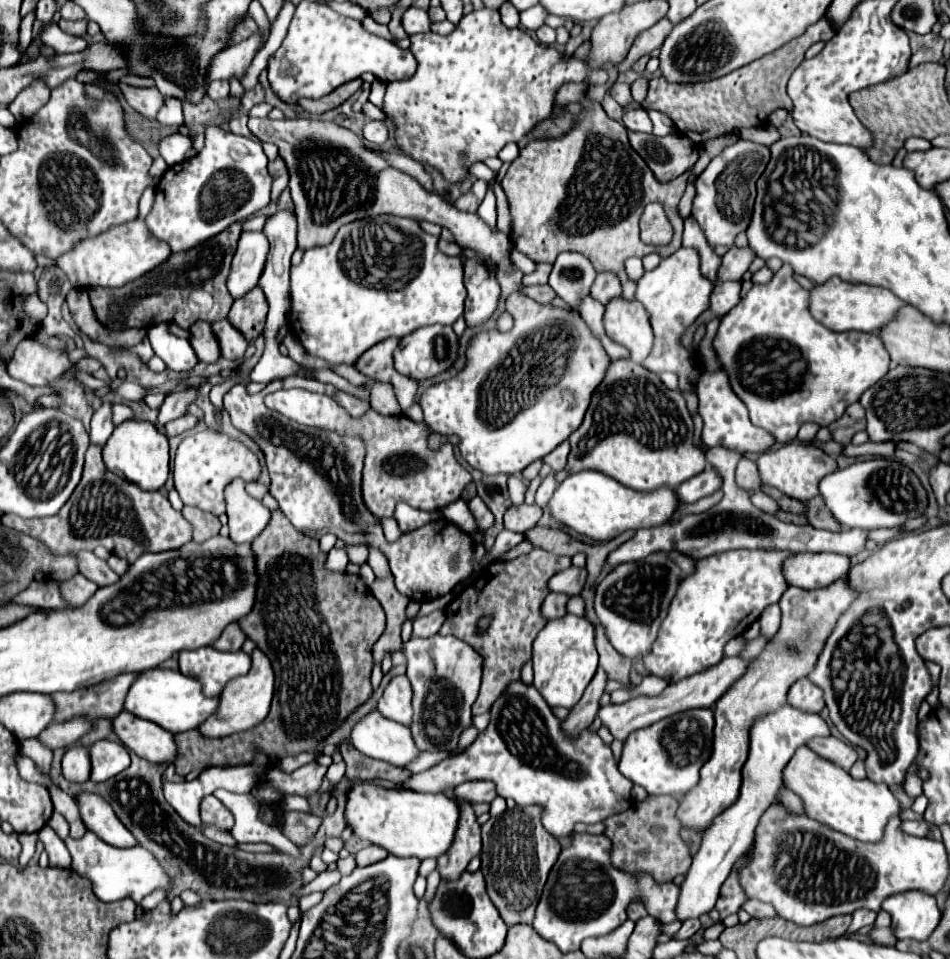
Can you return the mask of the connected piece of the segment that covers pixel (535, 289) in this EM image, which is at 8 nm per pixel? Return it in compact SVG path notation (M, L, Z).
M521 285L519 291L521 291L523 295L527 295L527 297L531 297L531 299L543 303L543 305L545 305L545 303L551 303L553 297L555 297L555 293L553 293L553 289L551 289L549 285L533 285L533 287Z

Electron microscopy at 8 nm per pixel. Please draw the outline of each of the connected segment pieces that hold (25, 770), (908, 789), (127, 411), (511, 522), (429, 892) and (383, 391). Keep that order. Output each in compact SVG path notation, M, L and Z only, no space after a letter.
M17 753L15 765L17 765L17 769L19 769L19 775L21 775L25 781L41 783L41 785L45 785L45 787L51 787L51 779L49 779L49 777L43 777L43 775L37 771L35 763L33 763L29 757L25 757L23 753Z
M911 767L911 769L909 769L903 789L905 789L905 793L907 793L911 799L915 799L917 795L921 795L921 779L917 777L917 767Z
M123 403L113 405L113 423L115 425L119 425L119 423L131 419L131 417L133 417L133 409L129 405L123 405Z
M513 505L507 513L505 513L505 527L517 533L525 533L527 529L535 527L539 517L541 517L541 509L537 509L537 505Z
M437 869L431 872L427 877L427 887L424 894L424 899L426 903L429 903L429 901L431 901L431 899L433 898L433 895L435 894L435 891L440 881L441 881L441 877Z
M373 383L371 385L371 409L381 415L399 415L401 407L393 397L393 387L389 383Z

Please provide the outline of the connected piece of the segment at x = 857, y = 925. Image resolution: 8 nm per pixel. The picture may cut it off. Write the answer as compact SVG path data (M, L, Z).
M857 909L851 917L853 917L853 921L851 921L849 931L851 931L851 933L855 933L857 929L861 929L861 927L865 927L865 925L871 925L873 911L869 911L869 909Z

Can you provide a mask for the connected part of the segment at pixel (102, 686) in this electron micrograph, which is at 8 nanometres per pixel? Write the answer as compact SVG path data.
M125 673L115 679L103 681L89 689L73 691L73 693L55 693L51 699L55 703L55 717L53 721L65 723L73 717L115 717L123 709L125 695L135 681L137 675Z

